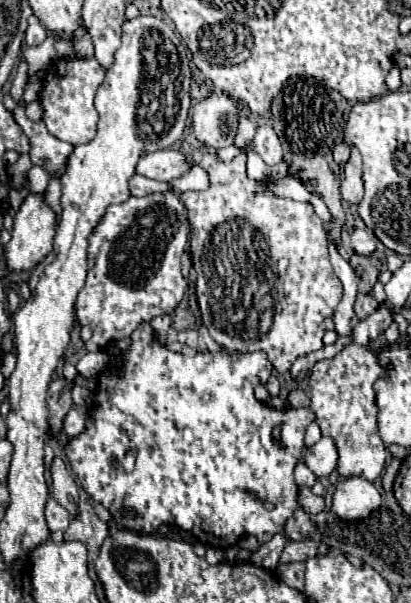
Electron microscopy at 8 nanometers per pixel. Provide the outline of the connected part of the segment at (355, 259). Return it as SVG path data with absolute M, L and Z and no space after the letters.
M353 255L349 259L349 263L359 277L359 291L361 293L371 293L373 285L377 283L381 263L375 257L361 257L361 255Z

